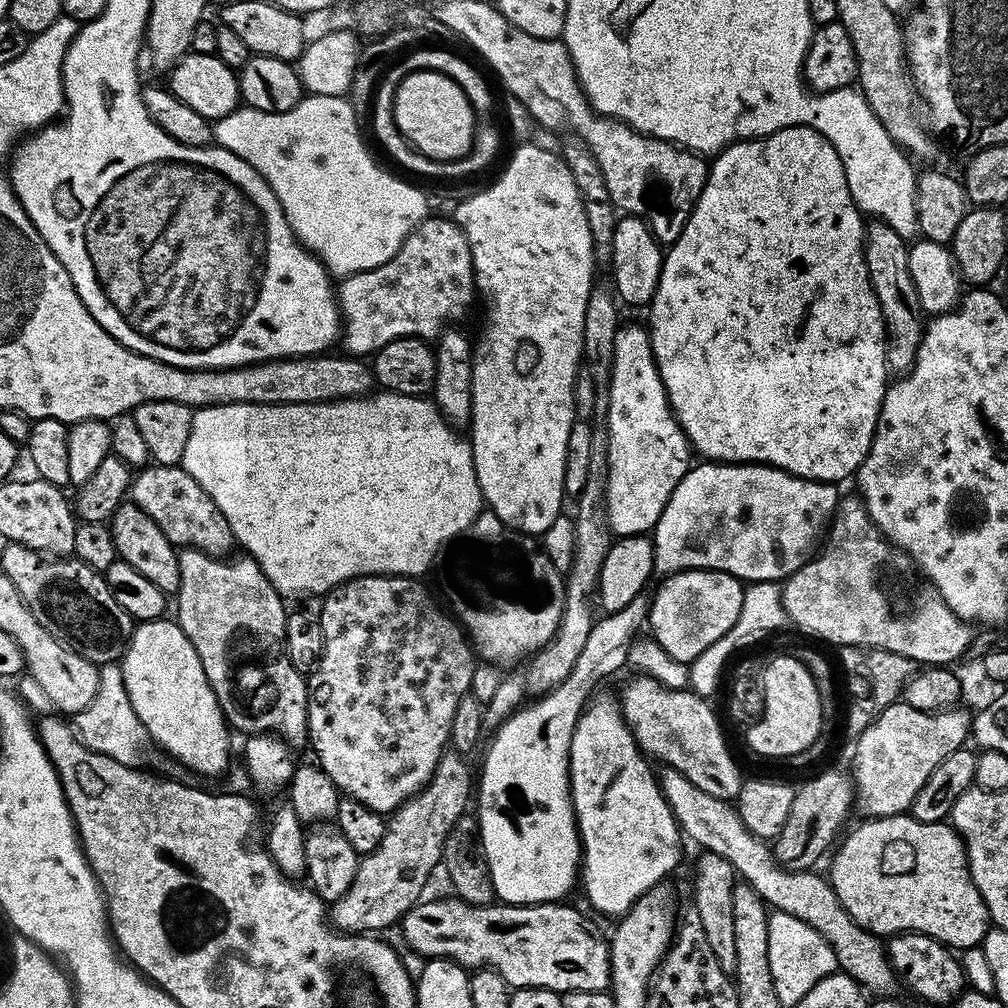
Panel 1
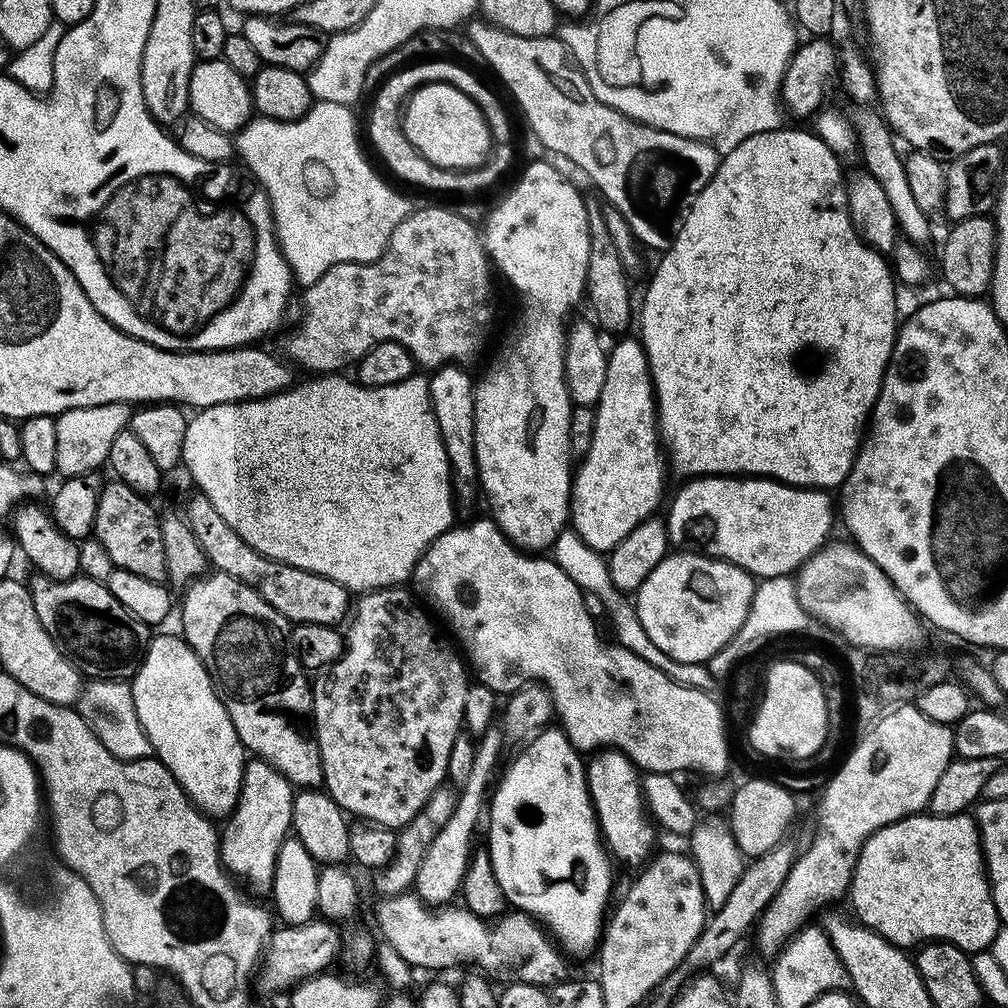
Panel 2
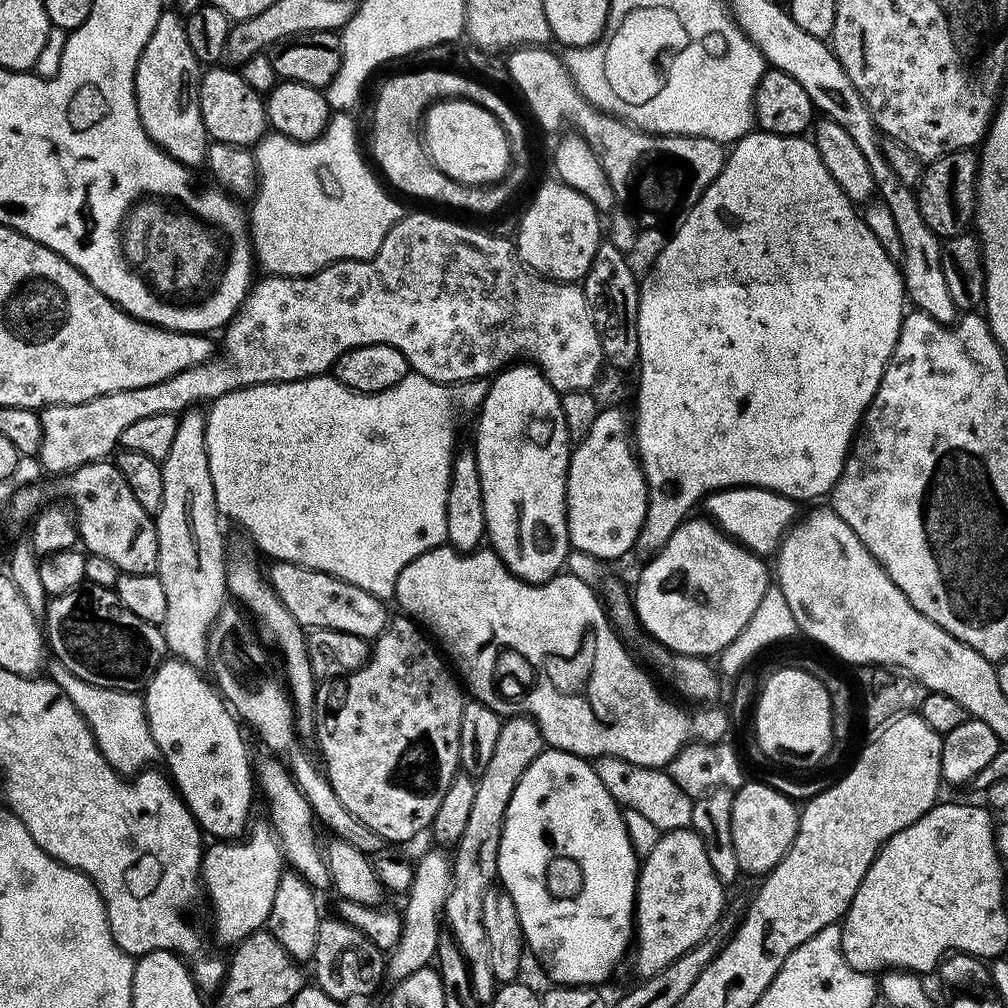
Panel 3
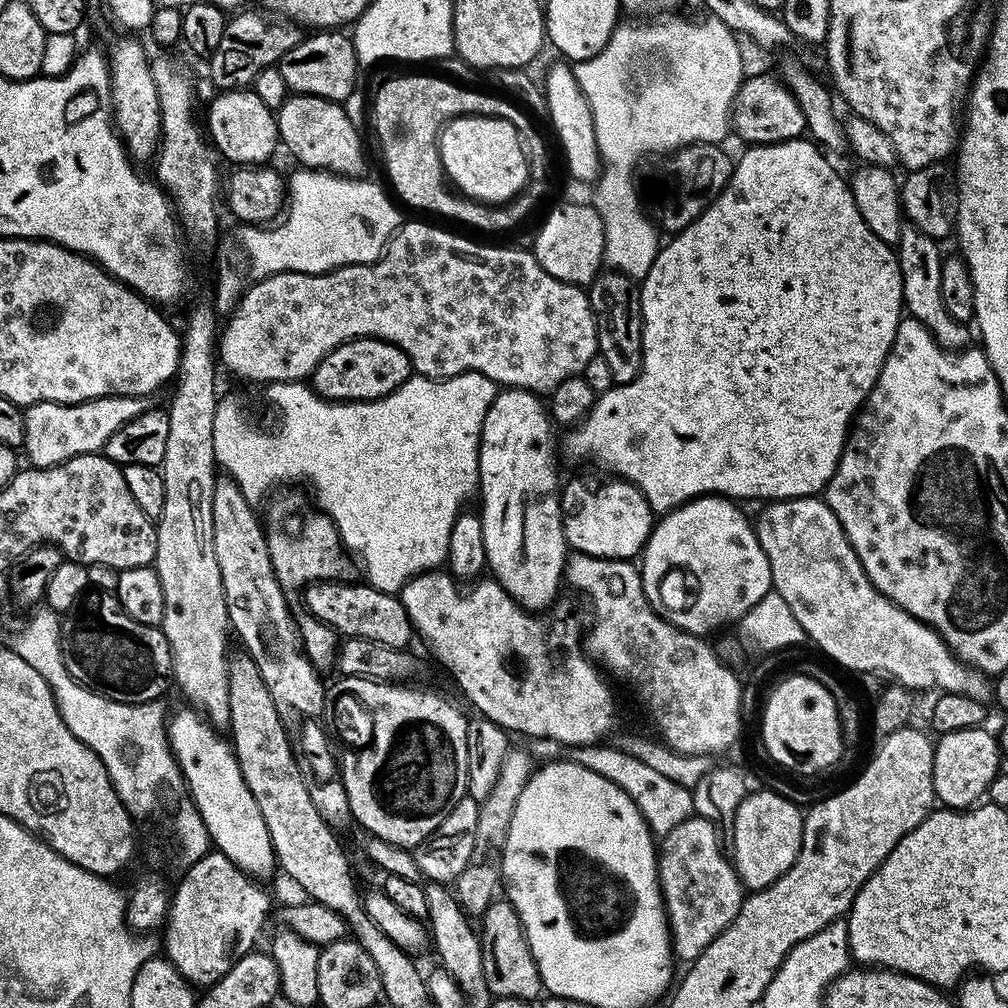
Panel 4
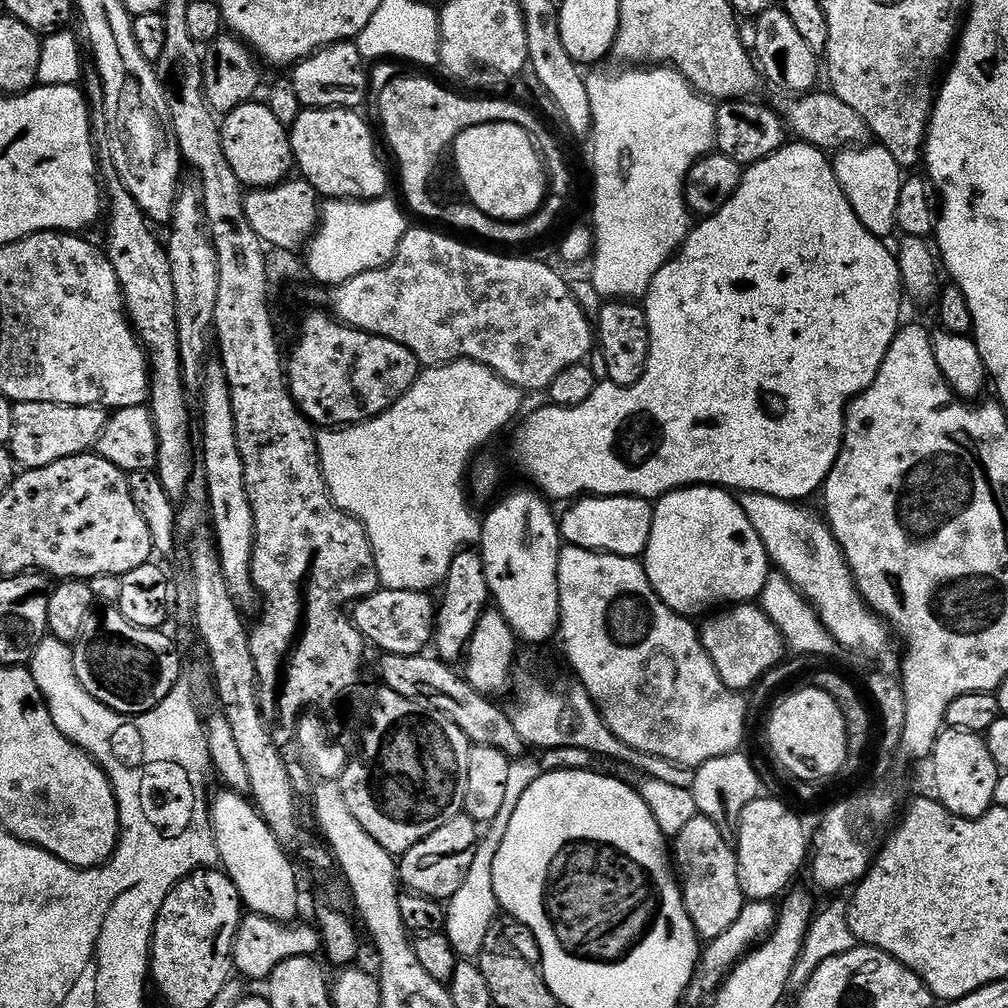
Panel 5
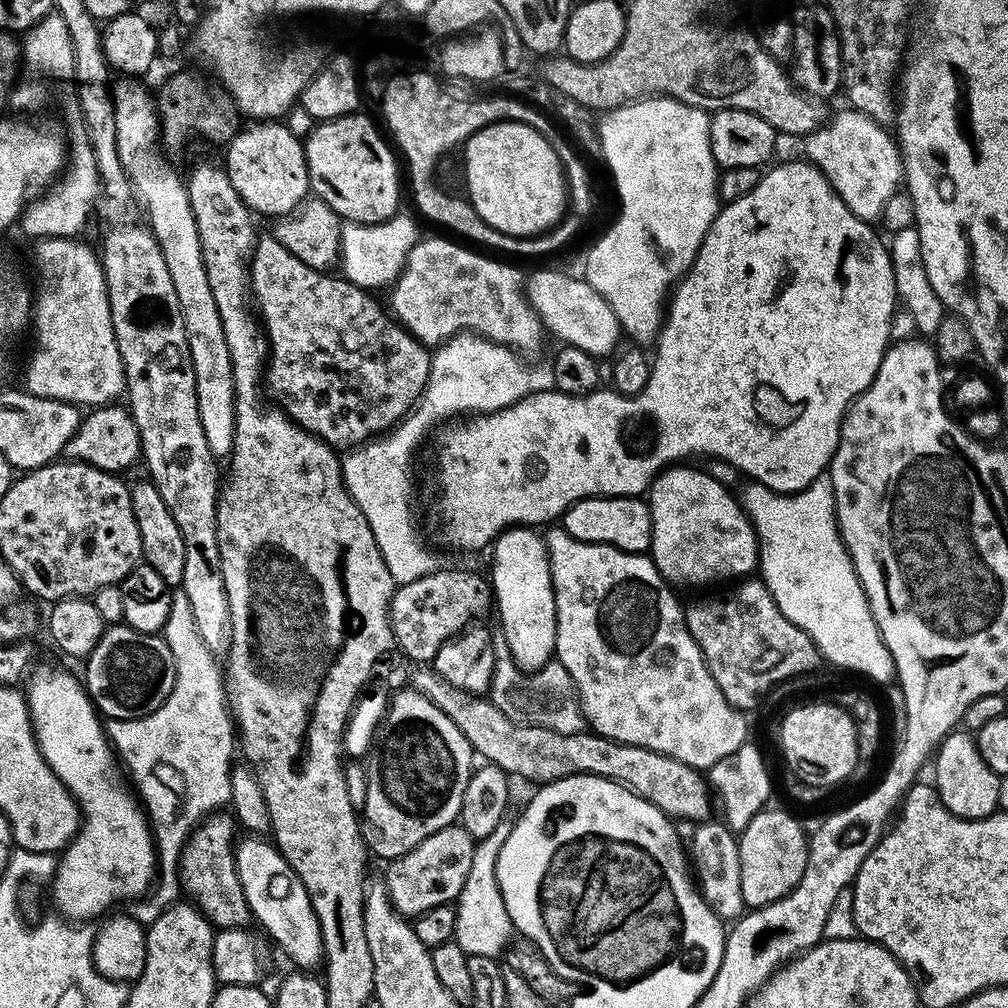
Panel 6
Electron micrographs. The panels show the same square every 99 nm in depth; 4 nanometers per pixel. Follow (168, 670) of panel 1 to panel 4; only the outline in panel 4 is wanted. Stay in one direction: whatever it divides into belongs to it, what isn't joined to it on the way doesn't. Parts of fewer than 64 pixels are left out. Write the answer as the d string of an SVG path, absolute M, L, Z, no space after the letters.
M184 706L173 716L171 713L166 727L168 745L176 756L180 772L188 784L188 794L196 803L215 851L230 858L236 868L253 878L270 875L272 868L274 872L277 867L270 830L266 830L262 810L258 810L258 802L254 802L254 794L250 794L250 786L246 786L246 778L242 778L231 743L225 737L223 740L220 737L223 735L191 706Z

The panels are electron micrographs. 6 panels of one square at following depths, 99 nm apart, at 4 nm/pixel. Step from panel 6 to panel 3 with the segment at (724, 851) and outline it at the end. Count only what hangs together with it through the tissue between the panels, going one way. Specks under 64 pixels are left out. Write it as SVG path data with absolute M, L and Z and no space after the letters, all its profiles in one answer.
M687 827L657 837L636 877L634 954L636 950L636 972L640 978L666 970L686 950L701 944L726 911L726 886L714 874L700 835Z

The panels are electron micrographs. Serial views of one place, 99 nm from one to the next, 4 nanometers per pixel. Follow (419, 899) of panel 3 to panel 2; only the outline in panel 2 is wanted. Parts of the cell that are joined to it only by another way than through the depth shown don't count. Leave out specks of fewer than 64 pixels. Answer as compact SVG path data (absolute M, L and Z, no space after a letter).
M496 726L488 728L477 739L473 769L470 770L466 782L460 786L454 812L447 819L442 830L435 835L434 842L428 844L427 852L415 876L413 884L415 895L426 904L447 905L457 897L460 891L462 878L465 876L472 853L472 836L479 818L481 821L486 797L494 778L492 772L496 768L502 746L504 747L503 731Z

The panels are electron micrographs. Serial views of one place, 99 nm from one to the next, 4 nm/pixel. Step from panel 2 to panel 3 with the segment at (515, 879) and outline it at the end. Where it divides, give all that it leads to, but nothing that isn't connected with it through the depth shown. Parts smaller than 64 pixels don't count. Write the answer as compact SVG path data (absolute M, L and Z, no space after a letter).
M548 748L530 766L526 766L526 774L514 786L514 794L506 806L505 822L502 826L501 845L498 846L497 870L498 880L503 888L514 898L514 906L518 910L520 925L524 931L524 942L529 953L540 959L548 976L560 986L600 986L603 980L612 976L612 971L620 964L624 954L629 953L630 943L634 938L634 913L636 910L636 877L638 875L638 856L632 849L632 836L624 825L625 813L619 804L602 786L602 778L598 778L595 767L585 757L575 756L569 752L561 752L559 748Z

